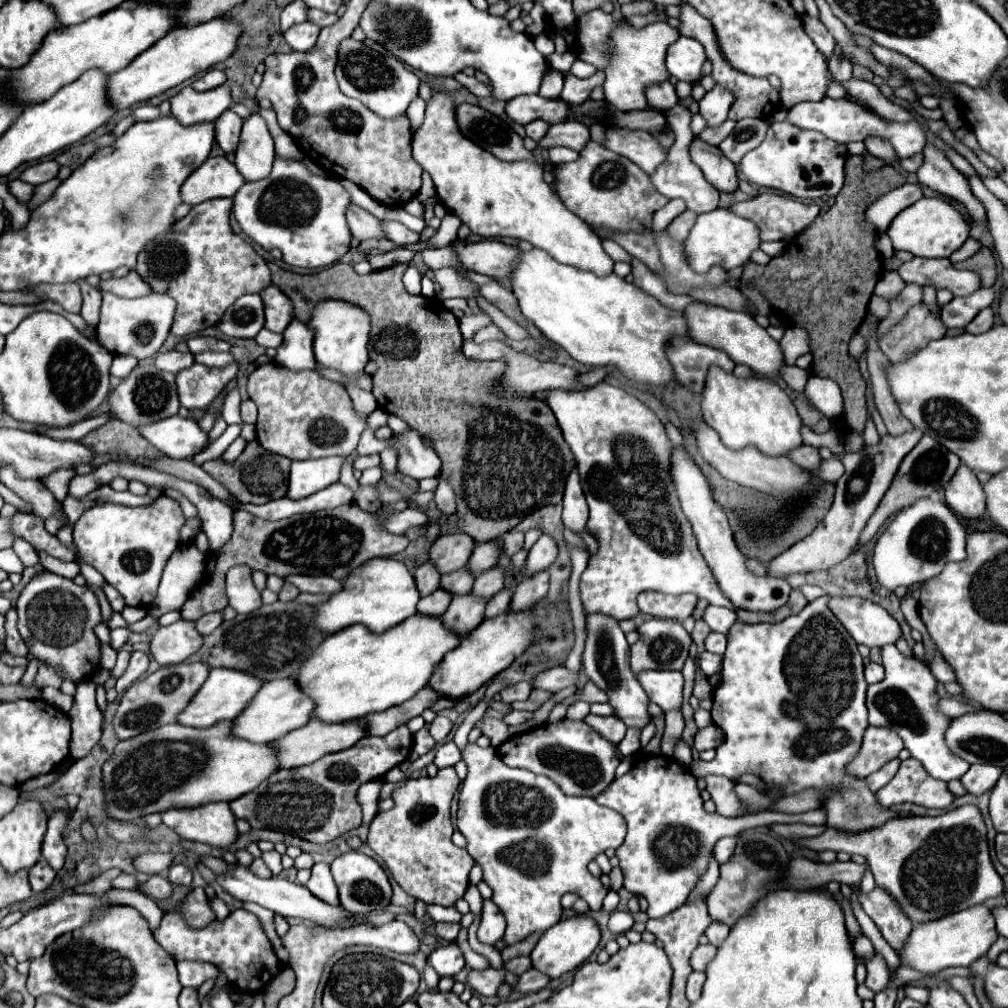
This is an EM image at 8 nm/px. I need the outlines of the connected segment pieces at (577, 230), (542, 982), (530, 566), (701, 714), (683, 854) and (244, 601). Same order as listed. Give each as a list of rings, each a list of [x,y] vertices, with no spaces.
[[[434,93],[426,103],[422,127],[414,133],[412,155],[430,173],[440,203],[484,239],[512,237],[544,249],[556,261],[610,275],[614,261],[604,253],[598,235],[572,215],[542,177],[542,167],[534,161],[500,161],[492,153],[466,139],[456,125],[454,101],[446,93]]]
[[[528,969],[524,971],[522,975],[518,975],[518,981],[516,981],[516,987],[512,991],[518,991],[518,993],[532,993],[532,991],[540,991],[548,985],[550,977],[546,977],[544,973],[536,971],[536,969]]]
[[[542,535],[534,543],[534,547],[528,551],[524,575],[530,577],[530,575],[536,575],[540,571],[546,571],[554,563],[556,555],[558,555],[558,549],[556,549],[556,543],[552,541],[552,537],[550,535]]]
[[[694,695],[690,697],[690,705],[692,705],[692,709],[694,709],[694,721],[696,721],[698,729],[708,727],[708,725],[712,723],[712,719],[710,719],[710,711],[702,709],[702,707],[700,707],[700,703],[698,703],[698,699],[696,699]]]
[[[648,755],[638,759],[632,769],[616,777],[612,785],[608,785],[598,797],[596,803],[610,807],[618,811],[628,825],[628,833],[624,843],[616,849],[616,857],[620,859],[620,869],[624,873],[624,887],[632,895],[644,895],[648,901],[648,917],[658,919],[668,915],[670,911],[682,907],[688,901],[688,895],[694,891],[696,883],[700,881],[700,875],[708,869],[708,863],[712,859],[712,849],[718,839],[722,837],[736,837],[744,829],[752,827],[768,827],[772,823],[808,823],[808,825],[826,825],[826,811],[816,809],[816,811],[806,811],[800,815],[786,815],[778,811],[760,811],[754,815],[738,815],[738,817],[722,817],[718,813],[706,813],[702,807],[702,797],[696,787],[696,777],[680,765],[674,757],[666,755]]]
[[[236,565],[226,575],[226,595],[238,613],[252,613],[262,605],[262,597],[252,581],[248,565]]]

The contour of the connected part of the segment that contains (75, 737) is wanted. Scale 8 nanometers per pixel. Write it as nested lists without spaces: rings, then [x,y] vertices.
[[[84,681],[76,685],[74,705],[68,711],[72,723],[72,741],[70,741],[70,757],[80,759],[86,755],[102,735],[102,713],[96,705],[94,695],[96,685],[92,681]]]

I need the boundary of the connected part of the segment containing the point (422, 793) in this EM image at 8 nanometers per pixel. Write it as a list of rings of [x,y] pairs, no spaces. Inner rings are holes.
[[[452,767],[440,769],[436,777],[408,779],[392,793],[396,803],[394,809],[382,811],[374,817],[366,841],[370,849],[382,857],[396,883],[408,895],[442,907],[452,907],[462,899],[468,887],[468,873],[474,867],[474,859],[468,851],[456,847],[450,839],[454,831],[450,823],[450,803],[458,783],[460,779]],[[426,787],[430,787],[430,791]]]

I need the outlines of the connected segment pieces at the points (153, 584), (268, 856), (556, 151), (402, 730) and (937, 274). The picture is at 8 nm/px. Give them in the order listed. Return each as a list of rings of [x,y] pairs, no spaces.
[[[160,495],[152,505],[124,507],[124,505],[96,505],[76,521],[74,525],[74,545],[78,549],[80,561],[92,565],[104,575],[106,583],[116,587],[124,601],[132,607],[148,607],[156,597],[162,569],[170,559],[170,553],[178,547],[178,531],[184,525],[180,505]]]
[[[278,851],[262,853],[262,859],[264,859],[264,863],[268,865],[268,869],[272,871],[272,875],[278,875],[278,873],[282,871],[282,863],[280,863],[280,853],[278,853]]]
[[[550,147],[548,153],[550,153],[550,161],[554,165],[568,163],[568,161],[576,161],[578,159],[578,153],[572,151],[572,149],[568,149],[568,147]]]
[[[406,725],[398,727],[396,731],[384,737],[362,737],[354,747],[344,749],[340,753],[328,753],[306,767],[294,769],[294,773],[292,769],[278,769],[276,773],[268,777],[268,781],[260,783],[254,791],[250,791],[248,795],[242,795],[240,799],[234,799],[230,803],[230,809],[236,815],[236,819],[248,821],[252,829],[272,829],[272,831],[288,833],[288,835],[294,835],[294,837],[300,837],[312,843],[328,843],[356,829],[362,823],[362,811],[356,801],[356,789],[366,781],[384,777],[392,767],[408,759],[410,749],[412,749],[412,733],[408,731]]]
[[[914,257],[898,267],[898,275],[904,279],[904,283],[916,283],[920,287],[932,285],[938,289],[948,289],[952,295],[970,295],[980,287],[980,279],[974,272],[958,270],[950,265],[946,268],[946,261],[943,259],[927,259]]]

